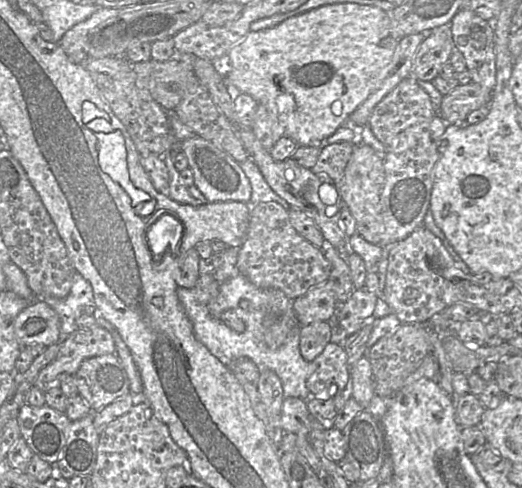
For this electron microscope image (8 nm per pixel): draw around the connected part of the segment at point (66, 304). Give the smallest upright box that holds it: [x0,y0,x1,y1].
[42,272,95,342]

